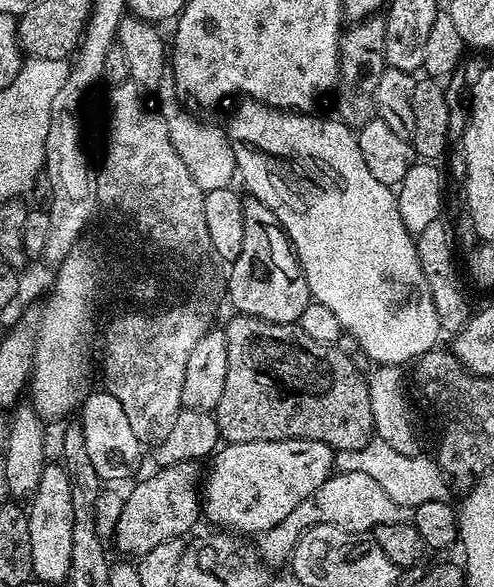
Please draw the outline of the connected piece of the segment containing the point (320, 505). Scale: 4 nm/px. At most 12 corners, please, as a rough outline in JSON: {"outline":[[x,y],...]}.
{"outline":[[335,471],[284,522],[257,537],[285,565],[315,526],[369,533],[404,509],[368,474]]}

